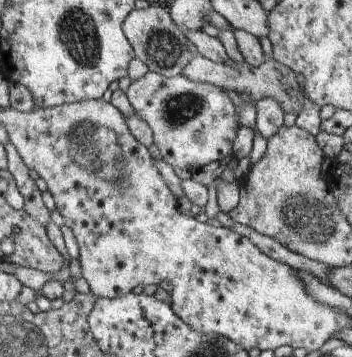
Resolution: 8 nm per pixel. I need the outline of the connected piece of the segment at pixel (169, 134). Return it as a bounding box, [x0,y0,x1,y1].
[125,71,236,173]

